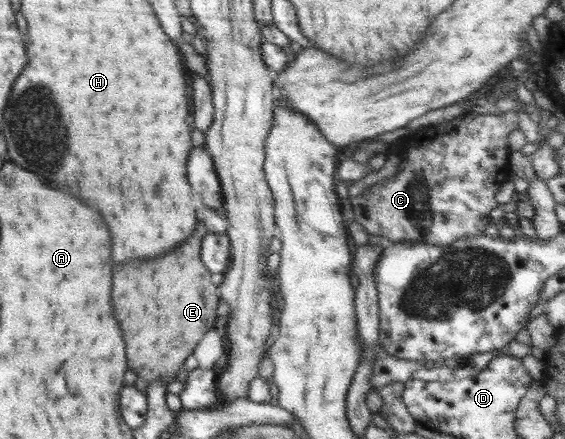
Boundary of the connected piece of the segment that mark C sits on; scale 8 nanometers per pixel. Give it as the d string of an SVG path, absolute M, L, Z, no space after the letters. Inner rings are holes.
M513 109L502 113L497 111L497 115L492 115L492 113L460 115L451 121L447 121L447 123L431 124L429 126L421 127L418 131L413 133L413 135L409 135L409 138L413 138L413 140L407 140L407 137L405 137L405 142L403 142L401 146L397 144L394 148L394 152L401 158L397 175L385 178L376 185L367 187L364 190L364 193L357 195L356 197L350 197L354 210L354 220L357 222L357 225L363 226L369 235L382 236L386 244L399 242L426 242L427 244L447 245L451 244L451 242L455 242L459 237L483 235L483 231L487 228L487 225L492 223L489 212L499 205L495 199L495 194L497 194L497 191L501 188L502 184L505 184L505 182L510 180L511 171L509 166L508 138L513 130L518 129L519 119L517 113Z

